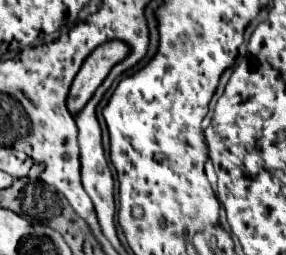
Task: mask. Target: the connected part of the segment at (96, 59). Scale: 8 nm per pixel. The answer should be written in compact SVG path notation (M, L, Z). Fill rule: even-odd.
M110 41L110 43L98 45L88 55L68 95L68 109L72 109L74 115L84 107L84 103L90 99L96 87L100 87L100 83L106 79L110 69L116 63L120 63L124 57L128 57L128 53L130 53L130 47L124 41Z

